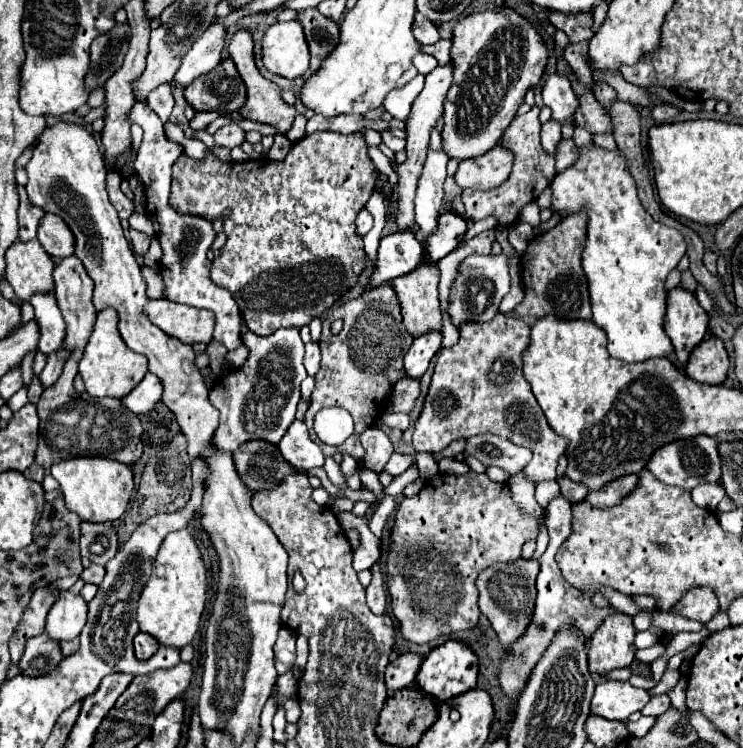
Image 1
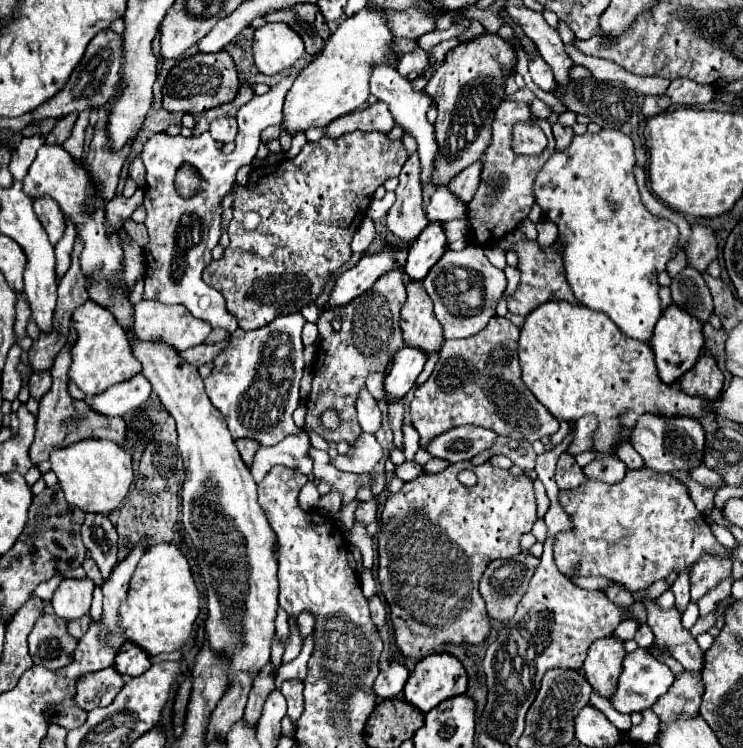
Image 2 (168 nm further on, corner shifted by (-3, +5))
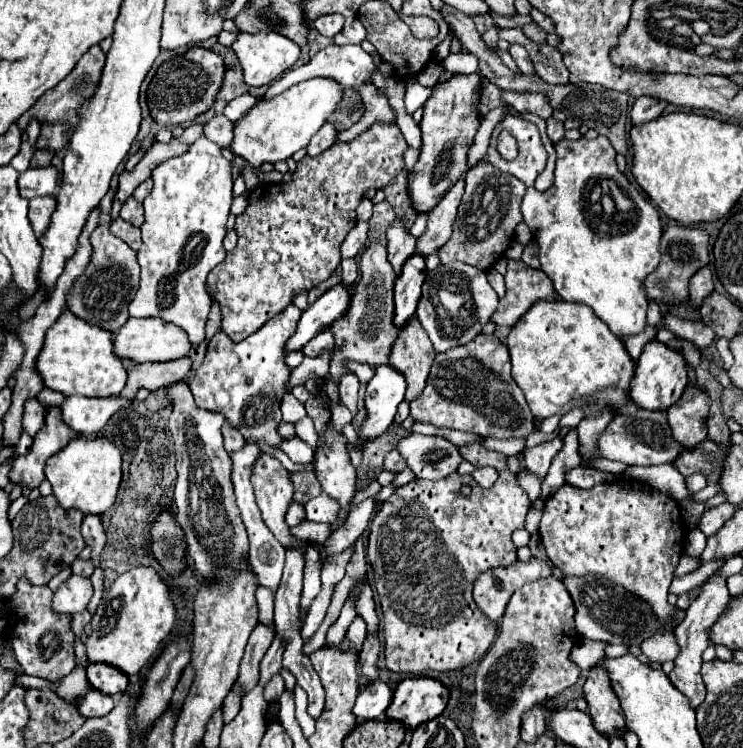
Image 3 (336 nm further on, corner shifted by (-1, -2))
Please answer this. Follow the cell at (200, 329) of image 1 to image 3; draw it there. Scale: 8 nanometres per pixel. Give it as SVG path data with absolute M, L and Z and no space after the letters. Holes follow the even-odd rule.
M129 317L127 323L115 333L113 337L115 343L115 355L121 359L133 359L137 363L147 363L147 361L173 361L189 355L191 351L191 341L187 333L173 323L163 321L161 317L145 317L145 319L133 319Z

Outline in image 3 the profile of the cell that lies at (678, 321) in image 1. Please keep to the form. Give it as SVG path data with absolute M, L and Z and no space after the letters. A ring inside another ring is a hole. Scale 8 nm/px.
M653 339L643 347L643 353L637 361L637 375L633 377L633 385L631 385L631 397L633 401L641 407L641 409L649 409L649 411L663 411L669 409L669 405L677 403L683 389L687 387L689 379L687 379L687 361L683 357L681 351L675 351L671 347L667 347L665 343Z

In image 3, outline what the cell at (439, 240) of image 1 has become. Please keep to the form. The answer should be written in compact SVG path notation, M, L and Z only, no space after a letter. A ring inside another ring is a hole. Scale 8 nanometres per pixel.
M413 253L409 261L405 261L401 275L395 281L395 325L403 327L417 309L417 301L421 297L421 285L425 281L425 257L421 253Z

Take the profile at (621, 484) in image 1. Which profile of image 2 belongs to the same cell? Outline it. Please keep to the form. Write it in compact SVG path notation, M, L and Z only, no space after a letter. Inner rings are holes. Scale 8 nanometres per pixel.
M607 456L607 458L601 458L601 460L593 460L591 464L587 464L583 468L583 474L589 480L599 480L599 482L607 482L607 484L621 482L625 472L627 472L627 466L617 456Z

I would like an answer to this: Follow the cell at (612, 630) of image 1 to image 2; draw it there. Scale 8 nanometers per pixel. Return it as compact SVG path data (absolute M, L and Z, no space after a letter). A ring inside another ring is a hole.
M607 636L591 644L583 670L591 688L603 698L611 698L611 694L615 692L623 658L625 648L621 640L613 640L611 636Z

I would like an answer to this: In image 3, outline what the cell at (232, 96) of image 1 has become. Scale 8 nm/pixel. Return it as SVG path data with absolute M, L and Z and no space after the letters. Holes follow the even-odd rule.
M193 47L183 57L179 55L163 63L157 69L147 91L151 117L161 127L177 127L177 123L181 125L185 121L193 121L193 117L199 117L213 107L217 93L223 85L223 77L225 77L223 59L217 53L207 51L203 47Z

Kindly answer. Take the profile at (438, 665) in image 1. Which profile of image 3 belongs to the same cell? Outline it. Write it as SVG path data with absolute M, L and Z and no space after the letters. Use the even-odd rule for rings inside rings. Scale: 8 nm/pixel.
M409 677L409 679L401 681L399 687L395 689L393 705L389 707L387 719L401 721L401 723L405 723L405 727L415 729L417 725L441 715L443 709L447 707L447 703L449 703L449 689L441 681L431 679L431 677Z

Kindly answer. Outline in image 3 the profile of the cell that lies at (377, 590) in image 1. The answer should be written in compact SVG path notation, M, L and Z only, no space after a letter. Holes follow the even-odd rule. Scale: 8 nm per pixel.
M369 633L363 649L359 653L359 661L361 661L361 675L365 675L369 681L377 679L377 657L381 651L381 643L379 643L379 635L377 633Z

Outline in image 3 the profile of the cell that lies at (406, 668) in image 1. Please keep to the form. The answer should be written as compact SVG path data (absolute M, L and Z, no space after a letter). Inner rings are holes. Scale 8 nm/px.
M377 679L375 683L369 683L365 691L361 691L361 695L357 697L355 715L359 721L383 719L391 701L393 701L393 689L385 681Z

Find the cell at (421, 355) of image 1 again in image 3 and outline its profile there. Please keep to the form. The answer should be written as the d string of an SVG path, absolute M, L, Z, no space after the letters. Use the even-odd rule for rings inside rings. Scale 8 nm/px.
M381 365L375 369L375 377L367 383L365 409L367 419L361 425L361 443L379 437L395 419L397 405L405 399L407 381L401 371L391 365Z

